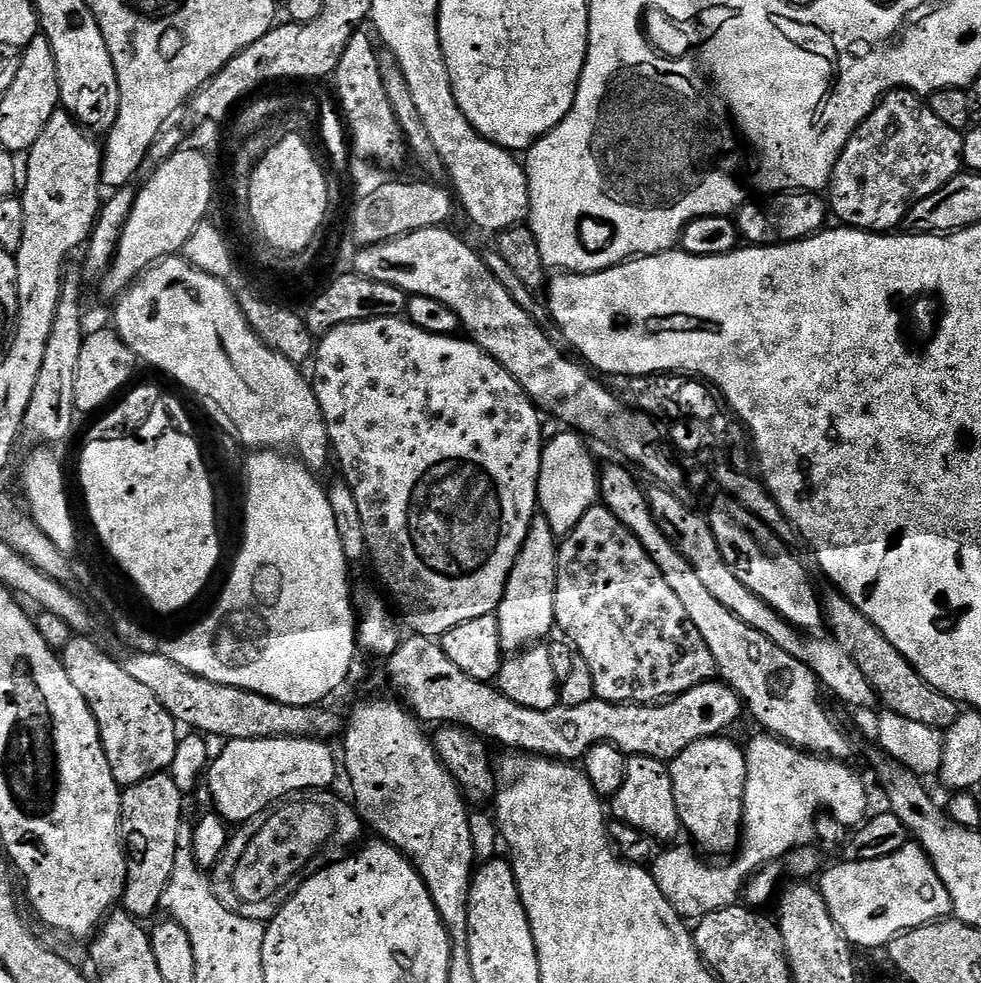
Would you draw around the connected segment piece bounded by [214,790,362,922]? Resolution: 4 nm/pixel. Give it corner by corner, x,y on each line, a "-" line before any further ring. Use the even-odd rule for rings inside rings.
332,790
301,792
287,802
277,803
255,823
245,823
237,831
241,832
229,839
228,849
214,869
216,895
223,898
226,907
235,908
242,918
267,922
315,872
321,872
337,854
347,853
361,843
359,812
347,799
344,801
334,793
-
228,880
236,896
226,895

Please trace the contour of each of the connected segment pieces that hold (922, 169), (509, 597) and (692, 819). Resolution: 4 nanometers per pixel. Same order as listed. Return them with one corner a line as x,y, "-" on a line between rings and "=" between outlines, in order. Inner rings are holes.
897,90
887,92
880,99
880,104
868,115
863,122
854,130
854,134
850,138
850,142
846,142
846,146
842,150
842,154
838,158
838,162
832,171
832,181
829,182
826,189
826,203
833,217
837,216
839,223
845,228
858,228
861,232
875,232
877,234
888,234
905,223
908,211
912,209
922,198
930,198
930,194
934,194
938,190
942,190
942,186
949,184
955,176
959,176
964,168
964,155
962,154
962,146
964,145
963,135
959,131
951,129
946,122
942,122
942,118
938,118
934,114
934,110
928,102
925,102
917,93
907,90
=
543,514
532,517
532,528
522,542
522,550
508,575
502,602
494,613
498,622
500,648
505,654
515,654
547,641
556,628
556,554
558,538
=
727,735
711,736
705,740
694,742
694,746
686,746
682,754
670,761
670,771
674,782
674,802
678,806
678,818
681,829
692,835
691,843
697,849
705,848
713,852
713,857
724,858
735,853
742,843
744,826
744,791
746,790
746,774
748,758
743,747
740,748

